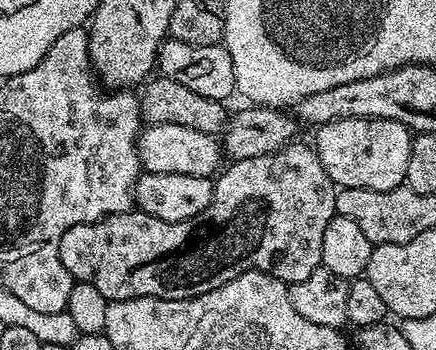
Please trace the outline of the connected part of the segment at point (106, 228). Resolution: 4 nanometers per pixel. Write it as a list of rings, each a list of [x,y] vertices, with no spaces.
[[[294,141],[275,153],[267,153],[261,157],[251,157],[250,159],[239,159],[230,162],[216,176],[211,205],[207,205],[207,209],[201,215],[191,217],[187,221],[164,223],[159,221],[159,217],[142,215],[140,211],[130,209],[118,215],[106,215],[104,219],[99,219],[95,223],[76,223],[74,227],[67,229],[67,233],[63,233],[63,237],[59,241],[59,261],[63,261],[63,269],[67,269],[67,273],[74,281],[93,285],[95,289],[99,289],[99,293],[108,301],[114,299],[138,299],[139,297],[190,299],[196,295],[211,293],[211,289],[219,289],[219,285],[227,285],[227,281],[239,277],[239,273],[247,273],[248,271],[262,271],[287,285],[311,277],[311,273],[315,273],[315,269],[321,266],[323,233],[327,233],[327,225],[333,219],[333,216],[337,214],[335,197],[339,188],[336,183],[331,181],[327,169],[323,169],[316,150],[310,144],[308,147],[307,144],[301,142]]]

